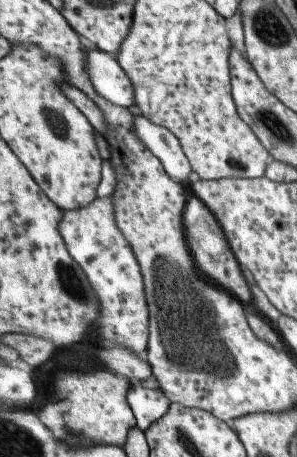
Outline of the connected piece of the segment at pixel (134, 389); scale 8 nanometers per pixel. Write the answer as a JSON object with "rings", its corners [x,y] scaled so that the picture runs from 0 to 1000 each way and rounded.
{"rings":[[[438,834],[441,847],[428,860],[428,880],[451,897],[465,934],[495,945],[515,926],[562,908],[579,880],[542,849],[495,851],[468,834]]]}

